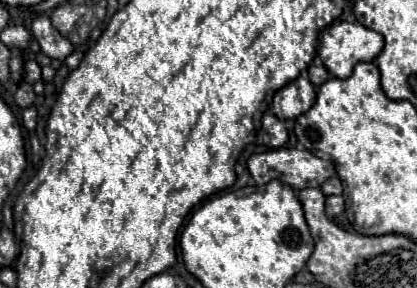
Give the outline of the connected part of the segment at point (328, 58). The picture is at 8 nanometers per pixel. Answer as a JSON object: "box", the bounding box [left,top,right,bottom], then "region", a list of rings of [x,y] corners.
{"box":[319,21,383,79],"region":[[[337,21],[321,31],[319,57],[329,73],[347,79],[361,61],[373,61],[383,49],[381,33],[359,23]]]}

